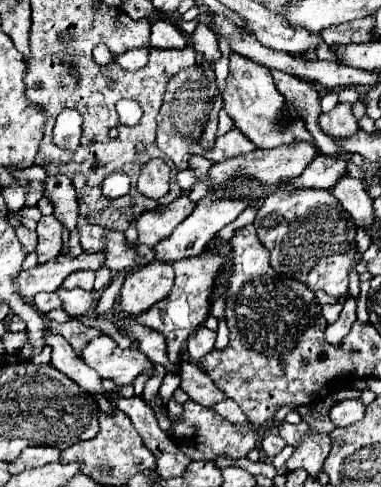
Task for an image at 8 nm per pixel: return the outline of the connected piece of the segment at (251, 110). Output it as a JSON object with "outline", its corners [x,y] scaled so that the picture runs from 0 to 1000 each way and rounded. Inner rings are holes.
{"outline":[[[633,111],[601,115],[601,156],[585,185],[585,209],[617,263],[627,263],[675,304],[727,304],[769,292],[811,292],[827,300],[827,287],[806,271],[790,238],[759,242],[748,234],[748,201],[727,189],[706,140],[675,136],[669,127],[654,127],[654,119],[633,119]]]}

